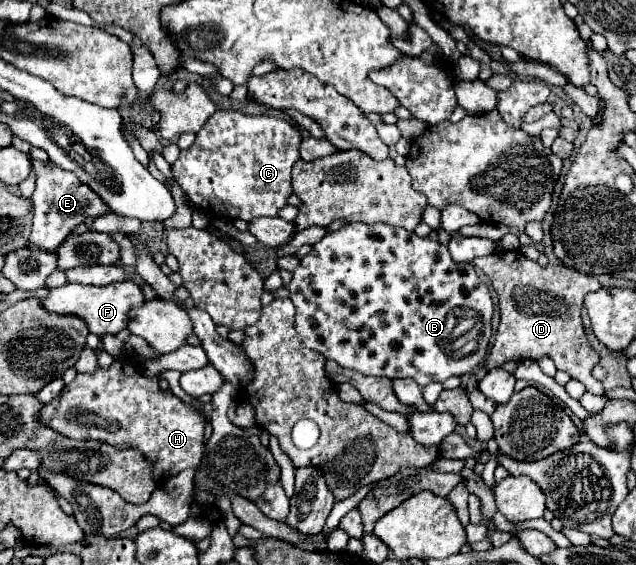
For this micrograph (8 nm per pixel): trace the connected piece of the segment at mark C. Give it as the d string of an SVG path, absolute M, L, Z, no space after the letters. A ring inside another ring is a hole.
M215 111L201 133L197 133L195 143L181 151L179 159L171 165L171 173L191 205L211 219L243 219L251 223L257 217L277 217L293 195L291 169L301 159L301 141L303 137L299 129L285 119L269 115L245 115L239 111Z

